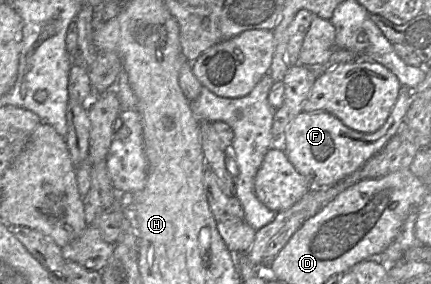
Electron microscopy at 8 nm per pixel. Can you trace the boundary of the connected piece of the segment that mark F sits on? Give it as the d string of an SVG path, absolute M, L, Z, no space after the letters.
M402 87L384 125L374 133L363 134L346 127L326 112L302 111L287 126L281 140L282 150L294 168L309 179L313 188L327 188L340 182L377 154L395 136L411 104L411 92Z

